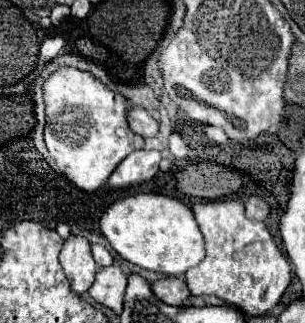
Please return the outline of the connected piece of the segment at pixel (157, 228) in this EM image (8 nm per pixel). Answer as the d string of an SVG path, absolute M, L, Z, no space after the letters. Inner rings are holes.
M142 193L112 203L100 217L100 231L118 255L150 271L184 275L204 259L204 239L192 211L178 199L166 195Z

